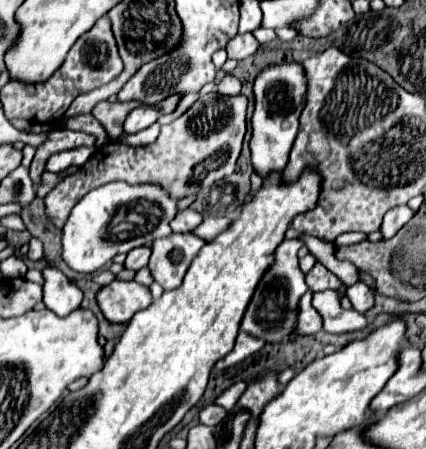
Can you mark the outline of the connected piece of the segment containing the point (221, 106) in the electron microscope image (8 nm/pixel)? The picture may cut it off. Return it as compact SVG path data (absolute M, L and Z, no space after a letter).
M209 92L201 96L191 110L181 118L161 128L161 134L155 142L147 146L125 146L119 142L107 142L95 150L95 154L79 168L75 174L65 176L47 196L45 206L47 214L57 228L63 228L71 208L93 188L107 184L111 180L125 180L129 184L159 184L171 190L171 196L183 198L199 192L201 188L211 186L213 182L233 174L243 136L245 136L245 112L247 98L239 96L221 96Z

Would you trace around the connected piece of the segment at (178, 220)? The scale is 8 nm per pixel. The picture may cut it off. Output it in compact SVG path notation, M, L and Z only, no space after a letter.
M187 208L187 210L181 210L171 220L171 228L173 228L173 232L193 232L201 222L203 222L203 216L199 212Z

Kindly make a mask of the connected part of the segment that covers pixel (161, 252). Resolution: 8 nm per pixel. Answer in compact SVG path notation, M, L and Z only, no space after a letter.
M171 234L167 238L159 238L151 244L151 260L149 272L155 282L159 282L165 290L173 290L181 284L191 260L205 242L195 234Z

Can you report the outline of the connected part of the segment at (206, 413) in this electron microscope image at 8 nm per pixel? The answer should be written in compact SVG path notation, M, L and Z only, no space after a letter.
M217 404L205 406L205 408L201 410L201 414L199 414L201 424L207 424L207 426L211 426L211 428L215 428L225 416L227 416L227 410L221 408L221 406L217 406Z

